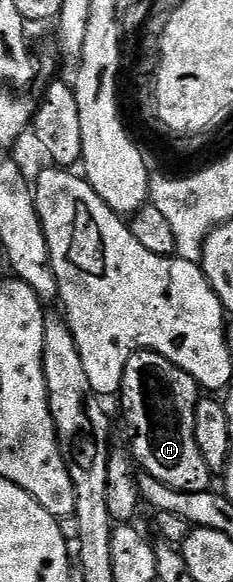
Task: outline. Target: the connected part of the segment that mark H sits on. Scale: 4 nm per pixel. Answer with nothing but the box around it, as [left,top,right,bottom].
[120,351,212,493]

